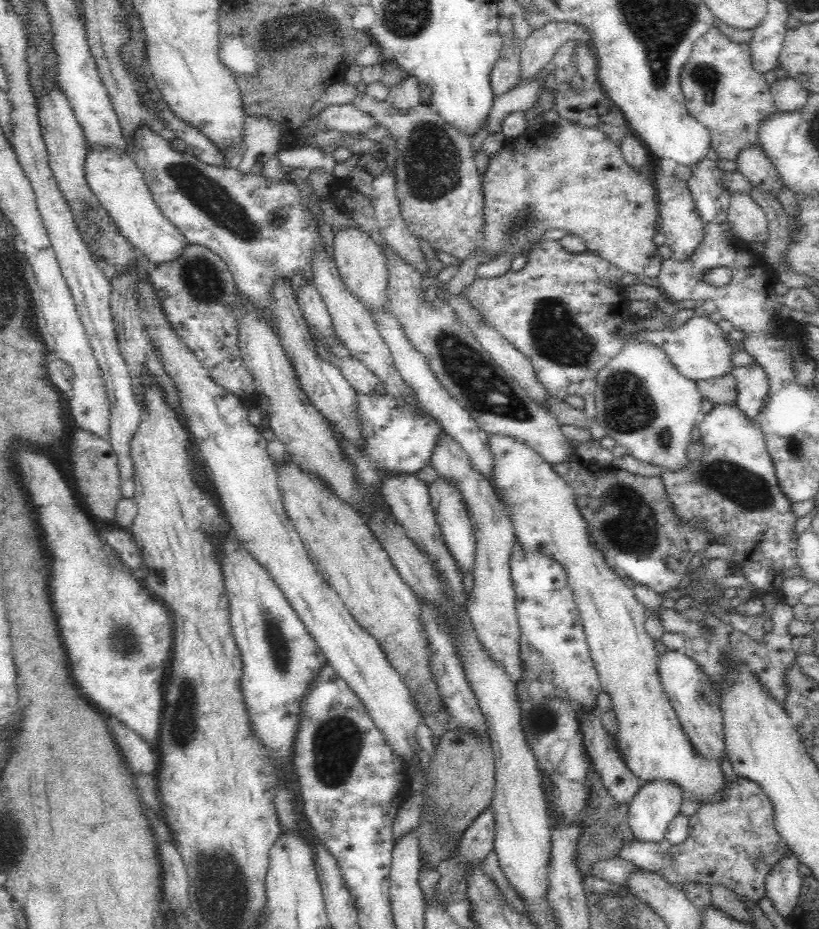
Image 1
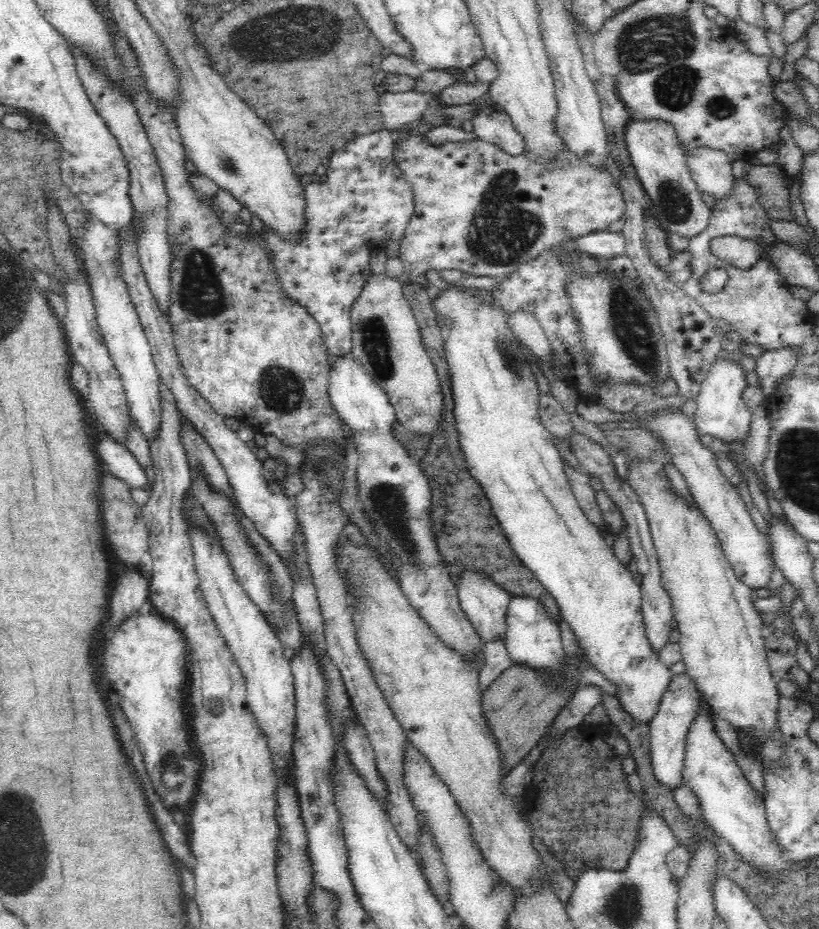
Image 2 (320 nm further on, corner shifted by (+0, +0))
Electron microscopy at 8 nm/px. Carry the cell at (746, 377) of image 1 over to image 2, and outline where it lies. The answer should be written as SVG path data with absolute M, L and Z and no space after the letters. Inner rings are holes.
M792 347L768 350L756 358L755 373L760 380L760 387L768 399L775 391L778 380L793 370L802 353Z

